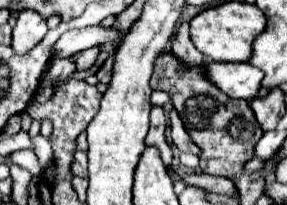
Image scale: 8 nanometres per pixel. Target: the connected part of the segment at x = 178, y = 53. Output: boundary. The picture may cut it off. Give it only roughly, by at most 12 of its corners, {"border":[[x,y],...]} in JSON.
{"border":[[181,22],[171,52],[185,68],[203,64],[189,40],[189,22]]}

